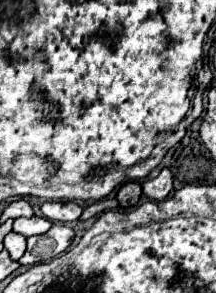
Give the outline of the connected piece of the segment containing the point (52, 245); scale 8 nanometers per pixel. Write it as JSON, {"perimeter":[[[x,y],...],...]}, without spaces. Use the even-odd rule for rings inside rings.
{"perimeter":[[[52,224],[52,228],[42,236],[30,236],[26,254],[20,258],[20,264],[32,266],[40,262],[50,262],[60,256],[72,244],[74,230],[66,224]]]}

